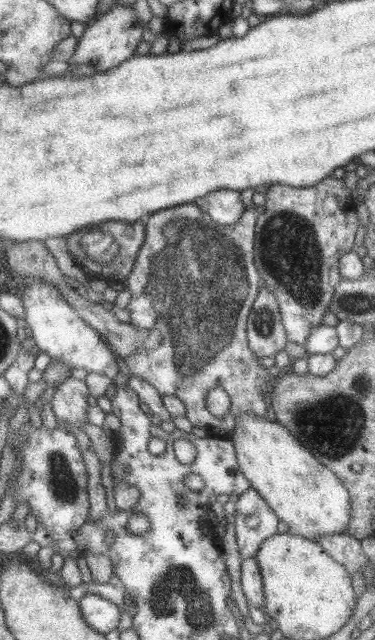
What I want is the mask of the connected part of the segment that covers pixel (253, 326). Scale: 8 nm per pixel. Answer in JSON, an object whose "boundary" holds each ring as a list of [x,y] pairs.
{"boundary":[[[264,285],[251,305],[245,336],[250,351],[258,358],[274,356],[286,345],[285,329],[274,294]]]}

